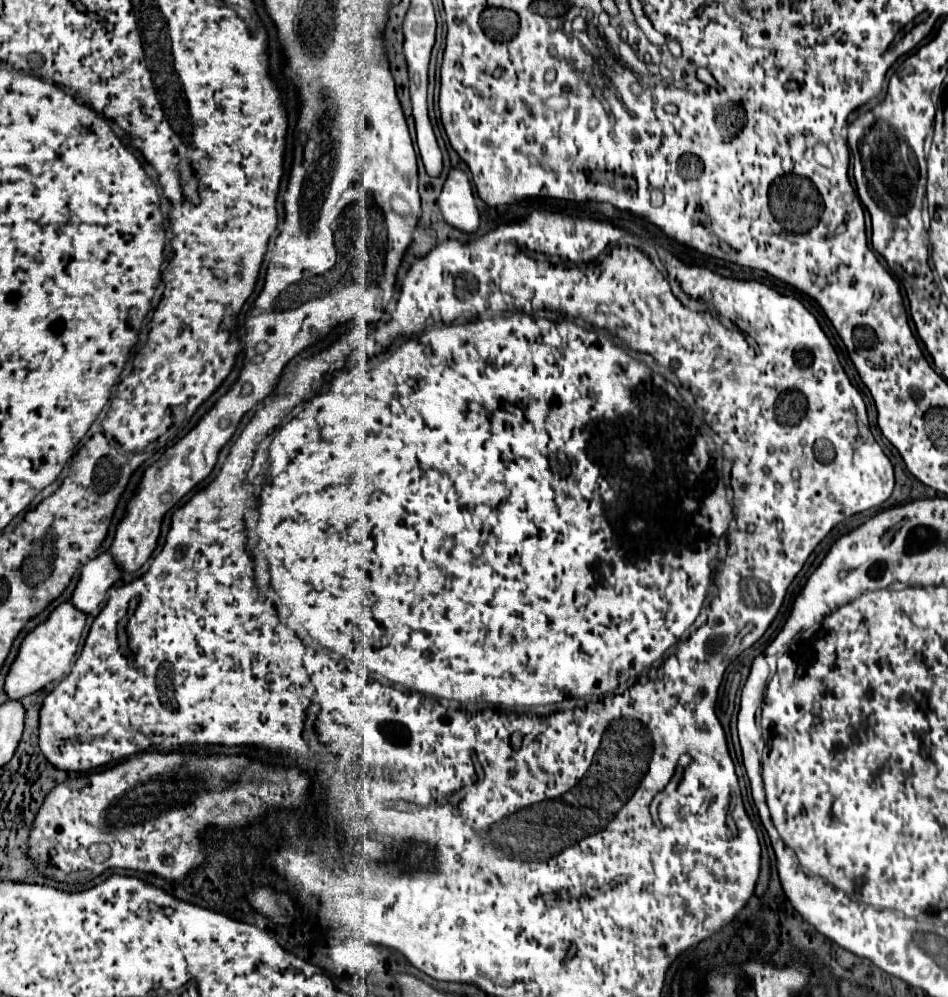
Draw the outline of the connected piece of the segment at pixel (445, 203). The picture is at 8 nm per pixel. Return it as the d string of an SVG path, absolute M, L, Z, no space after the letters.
M452 168L442 194L438 198L440 210L444 220L464 232L476 232L478 230L478 208L476 206L473 187L467 176L460 168Z

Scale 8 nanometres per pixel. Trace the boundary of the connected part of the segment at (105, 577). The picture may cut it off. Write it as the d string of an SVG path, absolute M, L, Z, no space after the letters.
M102 552L94 560L86 562L80 572L80 580L74 588L72 602L82 612L92 612L102 600L106 590L122 576L120 566L116 564L110 552Z

